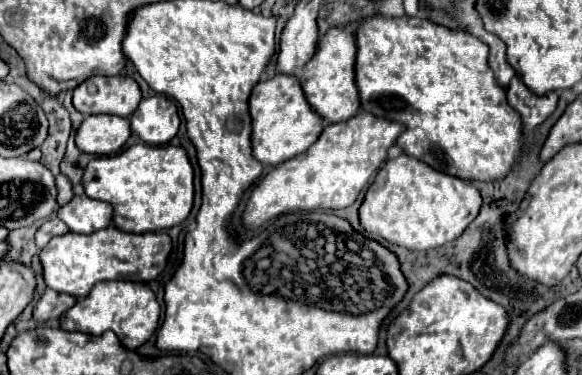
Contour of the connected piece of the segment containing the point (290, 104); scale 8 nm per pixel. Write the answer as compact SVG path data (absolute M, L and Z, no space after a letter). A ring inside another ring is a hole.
M277 74L269 80L257 82L257 86L251 90L249 114L253 158L257 158L263 166L277 166L305 152L319 138L325 126L325 122L309 108L307 100L303 98L299 80L295 76L285 74Z

